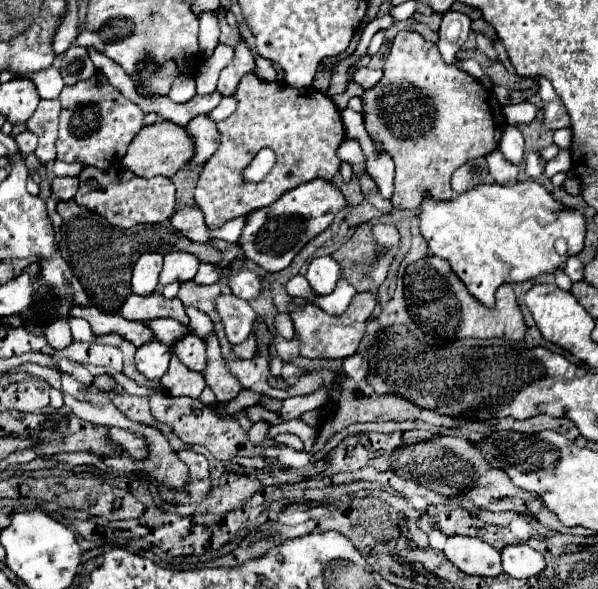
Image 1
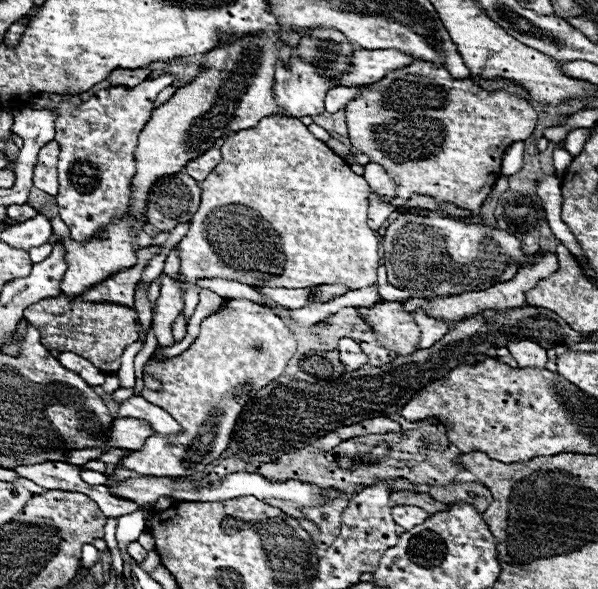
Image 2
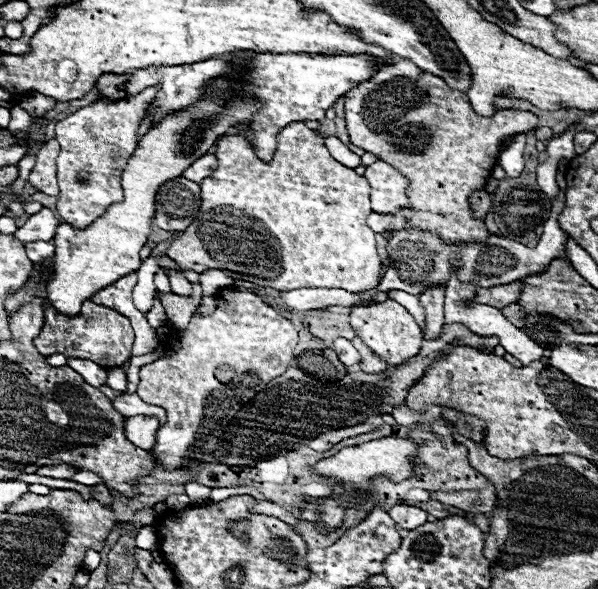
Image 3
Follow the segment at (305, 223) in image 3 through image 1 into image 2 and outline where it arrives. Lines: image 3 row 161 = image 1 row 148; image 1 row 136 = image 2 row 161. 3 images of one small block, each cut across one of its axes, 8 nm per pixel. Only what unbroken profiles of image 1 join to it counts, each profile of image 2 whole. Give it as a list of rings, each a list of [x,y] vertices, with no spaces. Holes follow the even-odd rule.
[[[268,116],[264,118],[258,126],[248,128],[248,130],[240,130],[234,132],[232,136],[224,138],[224,144],[220,148],[222,152],[222,160],[220,164],[212,170],[212,174],[208,174],[208,178],[202,182],[202,204],[198,208],[198,212],[192,216],[190,220],[190,228],[188,234],[178,242],[176,252],[180,258],[180,274],[188,280],[188,284],[196,286],[196,280],[200,278],[224,278],[229,280],[237,280],[241,283],[255,287],[284,287],[296,288],[296,286],[320,286],[320,284],[344,284],[348,290],[358,290],[358,288],[366,288],[376,284],[376,270],[380,266],[380,258],[378,258],[378,240],[374,236],[374,232],[368,228],[366,224],[366,216],[368,216],[368,196],[370,196],[370,188],[368,182],[354,174],[350,170],[350,166],[336,156],[322,140],[314,138],[308,128],[296,120],[296,118],[276,118],[276,116]],[[226,208],[240,208],[240,210],[248,210],[252,216],[260,216],[260,218],[226,218]]]

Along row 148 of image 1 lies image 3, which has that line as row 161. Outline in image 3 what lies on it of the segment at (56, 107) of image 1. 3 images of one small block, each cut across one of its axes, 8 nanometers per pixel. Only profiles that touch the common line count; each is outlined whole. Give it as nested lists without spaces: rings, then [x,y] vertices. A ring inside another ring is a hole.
[[[50,140],[42,146],[36,156],[36,166],[30,172],[28,182],[36,186],[40,192],[48,196],[58,196],[58,182],[56,182],[56,156],[60,152],[60,144]]]

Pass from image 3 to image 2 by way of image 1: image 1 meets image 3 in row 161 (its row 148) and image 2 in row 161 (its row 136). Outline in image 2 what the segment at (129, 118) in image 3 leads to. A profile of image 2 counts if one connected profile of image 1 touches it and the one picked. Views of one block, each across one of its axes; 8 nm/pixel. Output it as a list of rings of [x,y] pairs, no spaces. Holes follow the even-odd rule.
[[[164,74],[156,80],[144,80],[134,88],[108,88],[96,92],[90,100],[74,106],[64,102],[56,118],[56,142],[60,144],[58,176],[60,192],[58,212],[70,226],[70,236],[76,242],[92,238],[102,226],[120,218],[128,206],[130,178],[136,172],[134,150],[138,134],[152,114],[152,104],[160,90],[170,86],[174,78]]]

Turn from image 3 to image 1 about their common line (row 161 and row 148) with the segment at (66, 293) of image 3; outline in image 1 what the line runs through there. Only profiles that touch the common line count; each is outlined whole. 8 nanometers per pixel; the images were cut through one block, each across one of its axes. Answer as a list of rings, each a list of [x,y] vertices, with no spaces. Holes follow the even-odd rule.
[[[170,120],[156,122],[152,126],[144,126],[138,136],[132,140],[126,156],[122,158],[122,164],[136,172],[136,176],[152,178],[152,176],[174,176],[182,166],[186,166],[194,158],[194,140],[186,132],[184,126],[178,126]]]

